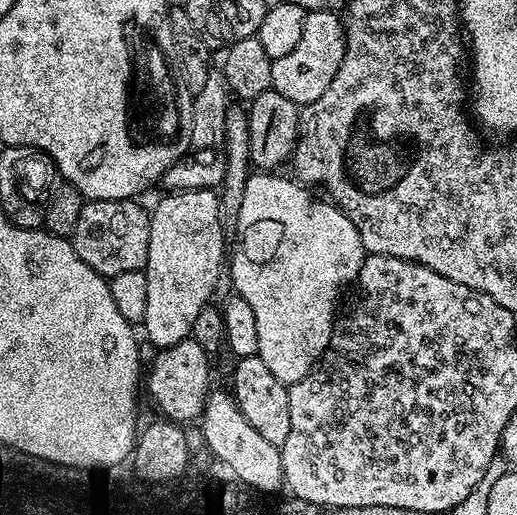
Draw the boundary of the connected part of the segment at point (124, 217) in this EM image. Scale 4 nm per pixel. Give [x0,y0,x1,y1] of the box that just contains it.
[70,199,150,278]

